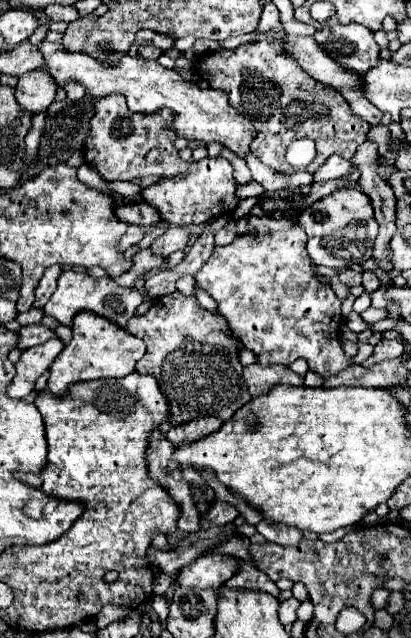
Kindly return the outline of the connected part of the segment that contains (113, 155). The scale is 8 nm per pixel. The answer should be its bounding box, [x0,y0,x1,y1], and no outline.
[84,94,188,181]

